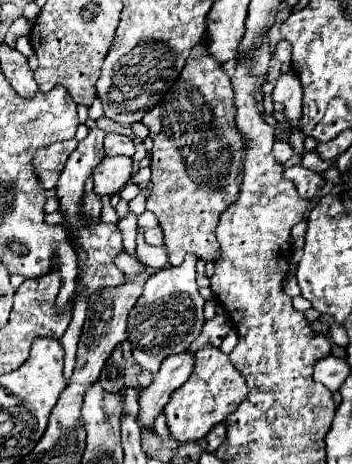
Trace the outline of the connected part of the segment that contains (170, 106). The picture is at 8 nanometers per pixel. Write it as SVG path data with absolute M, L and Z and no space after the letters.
M206 39L198 41L178 81L164 99L144 115L142 123L150 129L150 139L154 141L150 165L152 189L146 197L146 209L160 221L168 263L180 265L188 253L202 261L216 263L220 245L214 231L220 213L238 199L246 141L234 125L234 91L230 77L222 65L206 53Z

